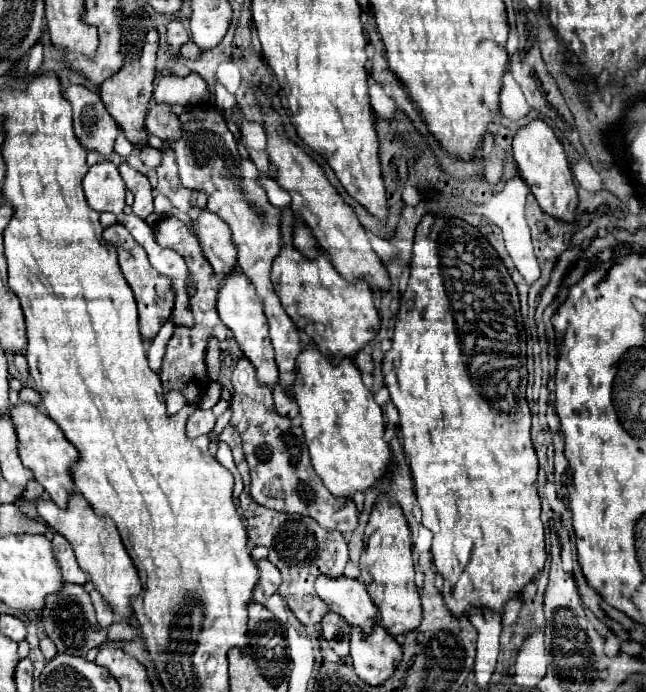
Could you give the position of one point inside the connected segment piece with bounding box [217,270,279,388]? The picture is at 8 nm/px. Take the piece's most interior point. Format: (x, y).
(240, 309)

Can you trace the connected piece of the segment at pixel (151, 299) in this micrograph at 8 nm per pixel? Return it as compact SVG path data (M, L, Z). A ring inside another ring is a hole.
M113 224L109 228L103 230L103 238L107 242L111 242L115 248L117 248L117 254L119 254L119 266L123 270L123 276L125 280L129 282L133 294L135 294L135 300L137 300L137 306L139 306L139 332L145 340L151 340L157 336L157 332L161 330L161 326L169 320L171 312L173 312L173 306L175 306L175 290L173 290L173 282L171 278L159 274L151 264L149 264L149 258L147 258L147 252L143 250L143 246L139 246L135 242L135 238L129 234L127 228L123 228L121 224Z

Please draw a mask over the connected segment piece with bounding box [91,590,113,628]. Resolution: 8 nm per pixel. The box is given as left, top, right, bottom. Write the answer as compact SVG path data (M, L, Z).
M91 592L91 596L93 596L93 606L95 606L95 610L97 610L97 620L99 620L99 624L103 626L103 628L109 628L111 624L113 624L113 610L107 606L107 602L103 602L103 598L99 596L99 592Z

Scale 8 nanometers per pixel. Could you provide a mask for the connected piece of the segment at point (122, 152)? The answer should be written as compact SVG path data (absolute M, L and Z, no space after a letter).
M119 132L117 140L115 140L115 152L117 152L121 158L127 158L133 150L135 150L135 148L133 148L133 144L125 138L125 134L123 134L123 132Z

